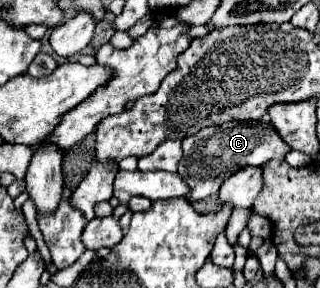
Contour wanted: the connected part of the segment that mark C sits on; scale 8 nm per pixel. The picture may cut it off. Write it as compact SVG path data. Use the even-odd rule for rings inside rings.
M254 121L254 123L222 123L222 125L210 125L200 129L196 135L182 139L182 163L178 165L178 175L186 179L186 185L190 187L190 195L184 195L188 203L196 203L206 199L212 193L218 193L220 185L240 171L246 165L264 165L272 159L284 159L290 147L282 143L282 137L278 131L274 131L272 123L266 121Z

